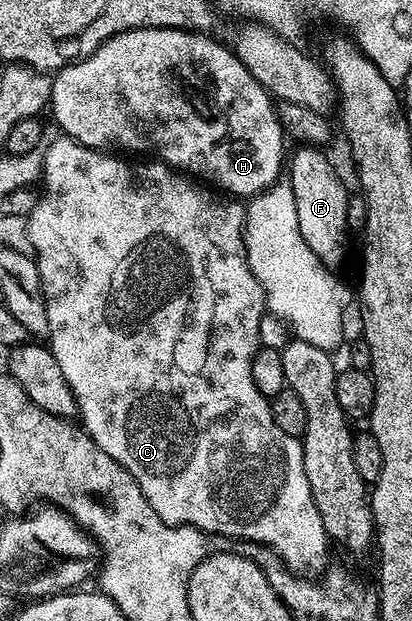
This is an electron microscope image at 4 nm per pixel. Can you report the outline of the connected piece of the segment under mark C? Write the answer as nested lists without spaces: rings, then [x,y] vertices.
[[[59,135],[48,149],[47,147],[48,145],[42,154],[43,189],[41,188],[39,202],[26,217],[26,221],[49,315],[49,348],[77,399],[78,420],[82,428],[93,439],[93,443],[101,447],[101,451],[105,451],[105,455],[121,463],[121,467],[125,467],[125,471],[133,475],[149,507],[153,507],[153,511],[157,511],[157,515],[165,523],[191,525],[203,533],[219,533],[223,537],[265,545],[279,556],[292,573],[322,574],[329,565],[329,538],[322,526],[321,515],[314,506],[309,482],[305,477],[300,438],[285,435],[285,431],[281,431],[281,427],[273,423],[270,400],[263,397],[253,384],[251,360],[261,348],[258,328],[265,314],[265,302],[263,288],[251,274],[247,252],[243,246],[244,206],[238,200],[224,199],[200,187],[194,180],[188,179],[169,165],[151,163],[155,165],[135,165],[131,169],[127,162],[130,160],[101,149],[90,149],[66,135]]]

